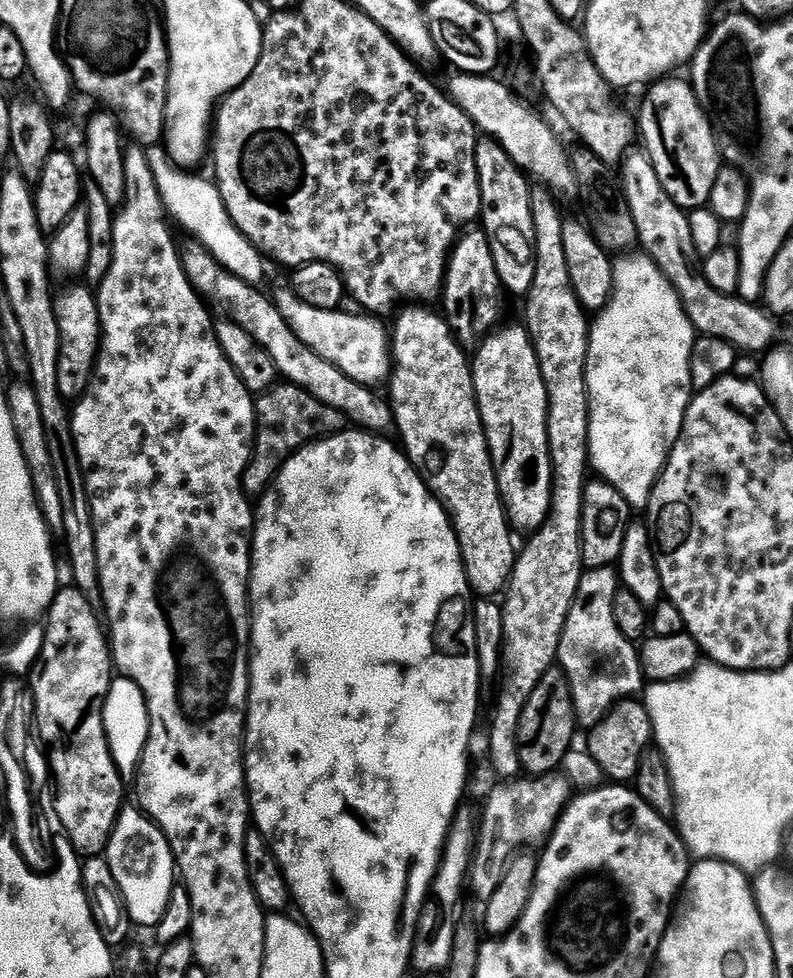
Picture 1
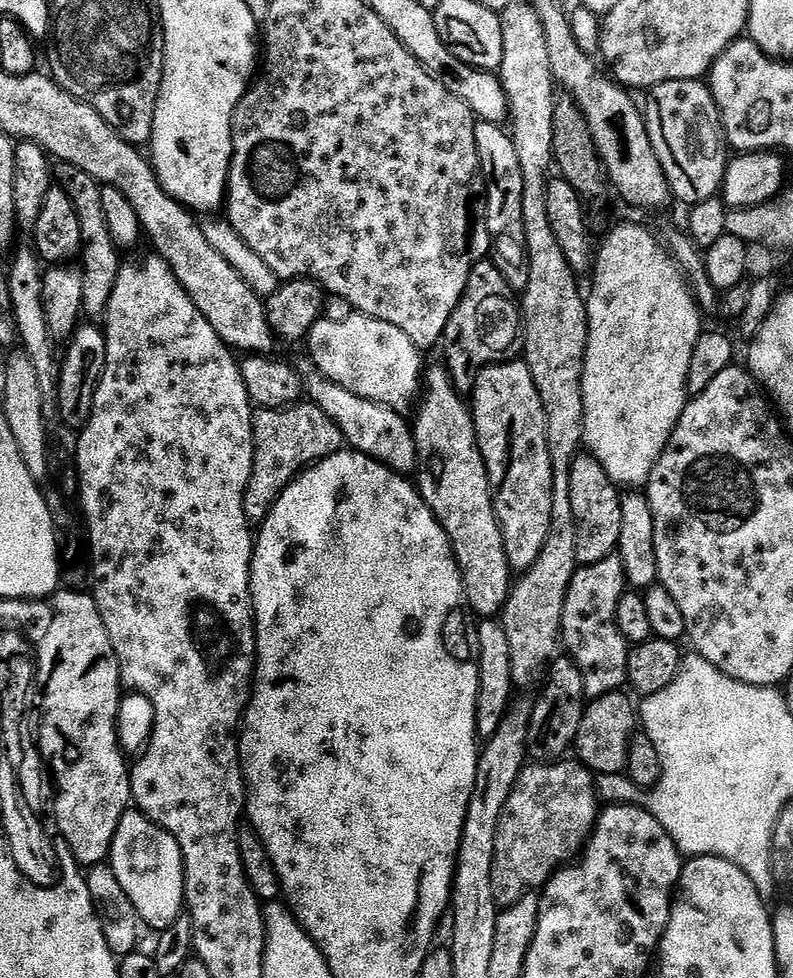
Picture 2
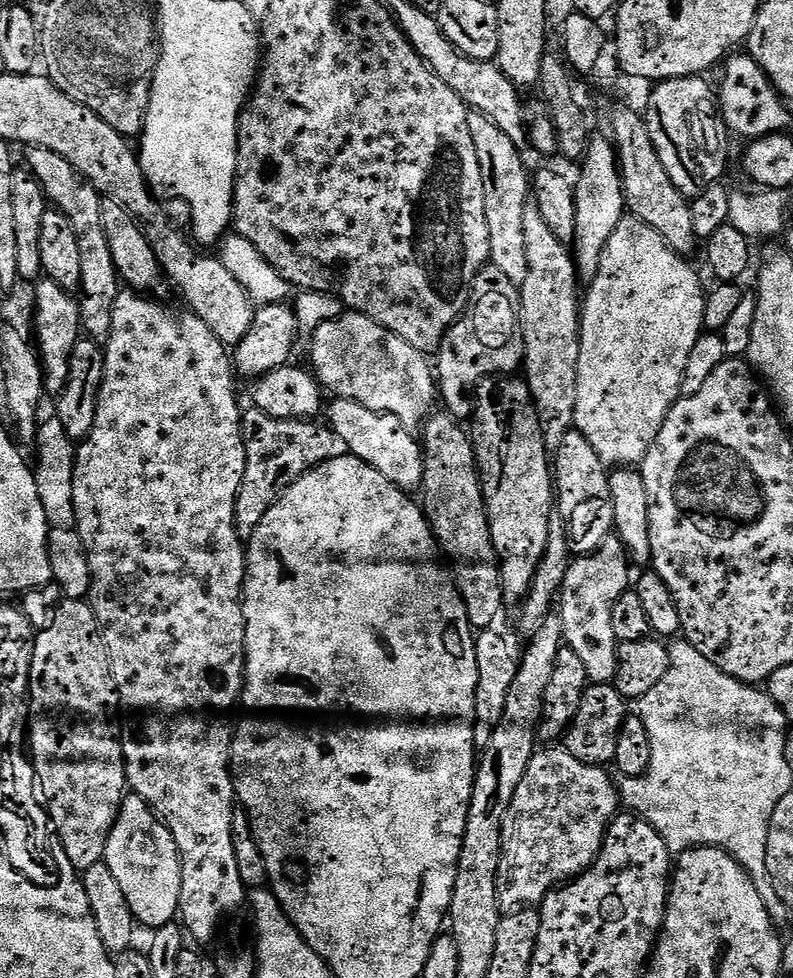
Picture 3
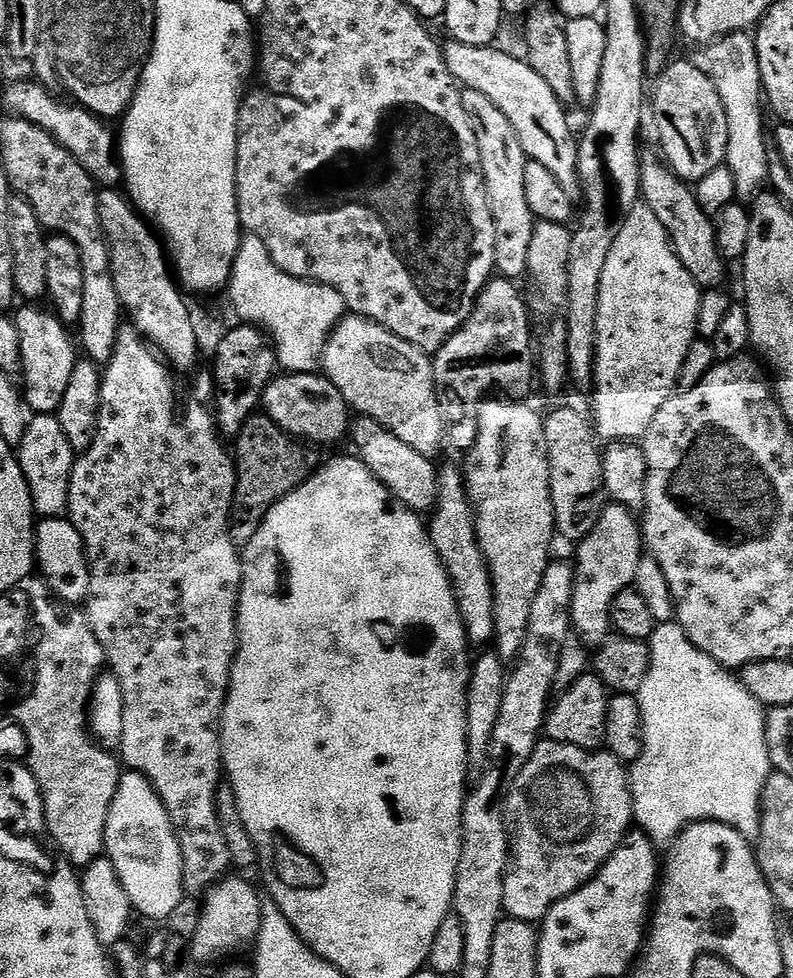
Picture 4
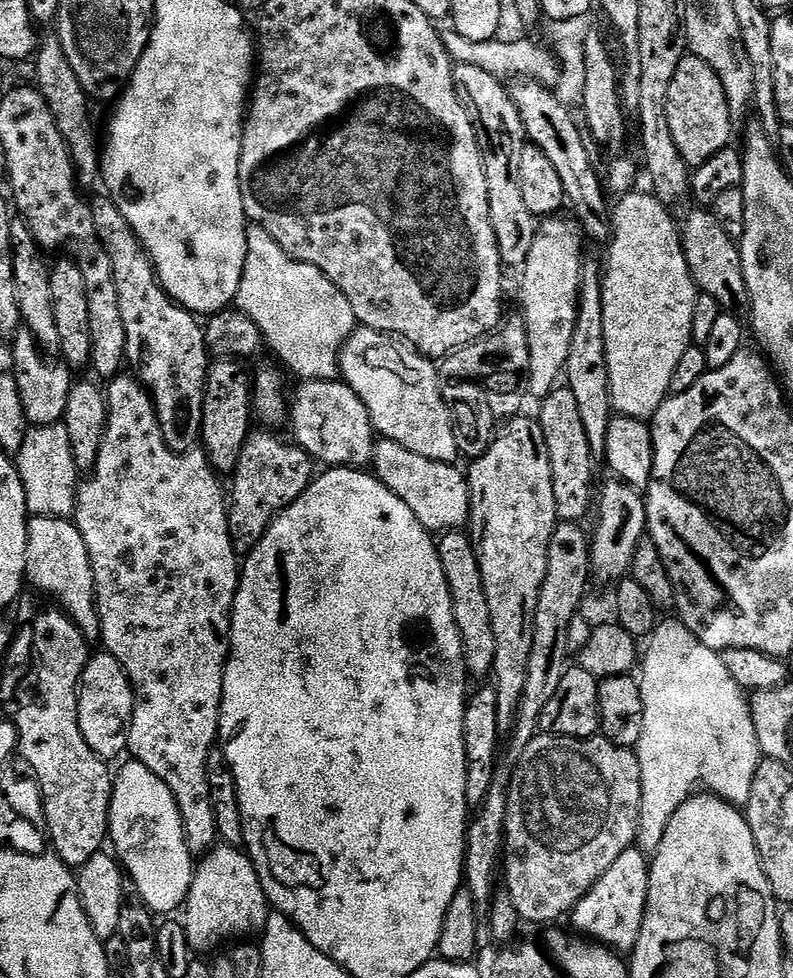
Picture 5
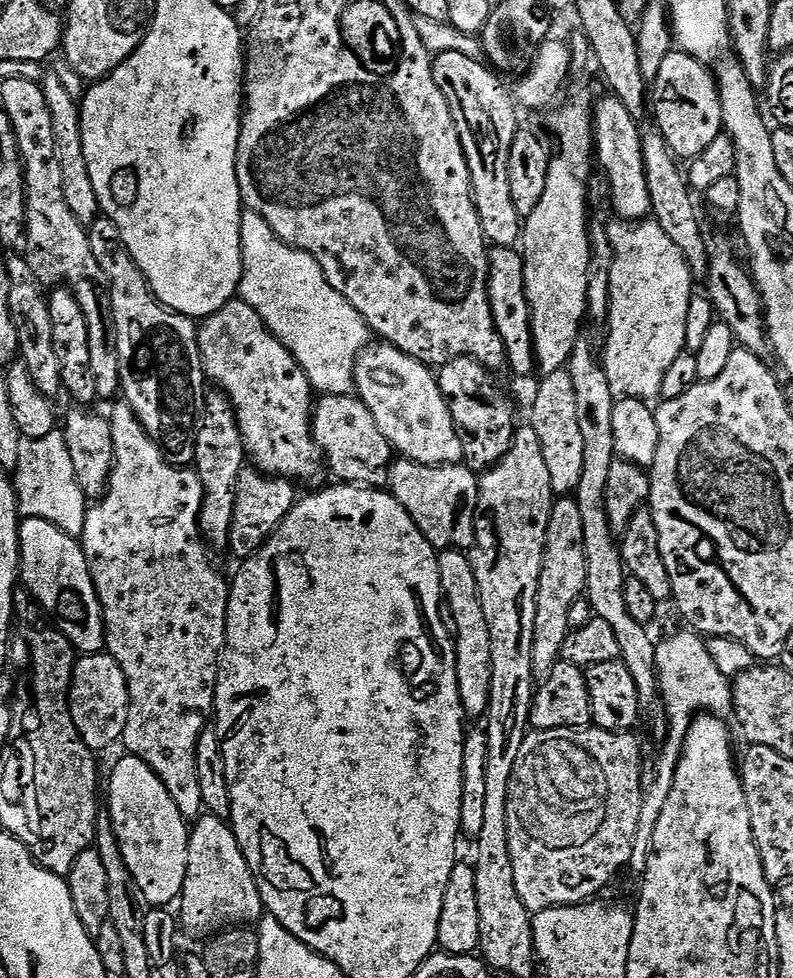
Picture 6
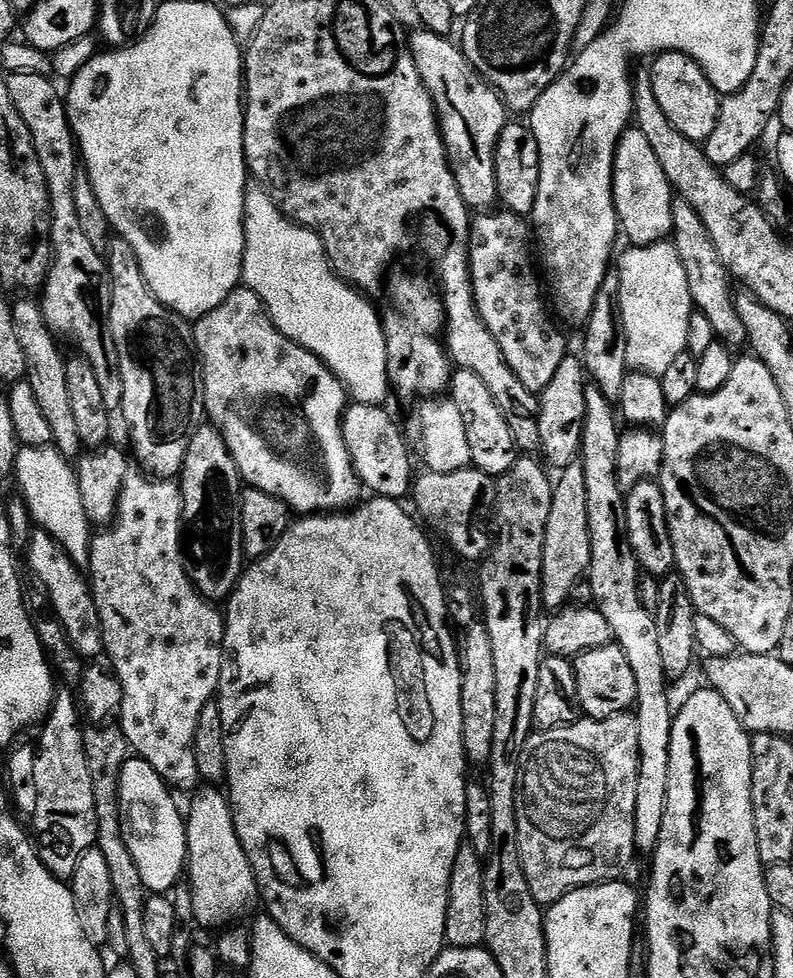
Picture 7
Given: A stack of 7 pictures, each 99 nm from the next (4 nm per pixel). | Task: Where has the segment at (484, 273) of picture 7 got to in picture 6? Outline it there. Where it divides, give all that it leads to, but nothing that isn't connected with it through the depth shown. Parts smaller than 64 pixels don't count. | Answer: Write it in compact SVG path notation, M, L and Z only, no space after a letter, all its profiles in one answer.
M516 248L491 249L488 258L488 293L492 303L492 317L496 329L506 346L508 368L520 376L528 376L537 371L535 338L532 336L532 315L526 298L524 285L524 258Z

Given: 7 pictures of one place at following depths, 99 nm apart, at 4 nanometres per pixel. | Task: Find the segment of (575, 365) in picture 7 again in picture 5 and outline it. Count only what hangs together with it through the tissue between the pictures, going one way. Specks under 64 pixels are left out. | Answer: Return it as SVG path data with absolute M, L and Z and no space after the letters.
M557 386L544 400L539 401L538 419L542 434L546 438L546 450L550 450L550 470L554 478L554 502L556 515L564 522L580 522L594 504L594 484L592 488L592 463L594 457L582 418L578 415L578 398L567 386Z

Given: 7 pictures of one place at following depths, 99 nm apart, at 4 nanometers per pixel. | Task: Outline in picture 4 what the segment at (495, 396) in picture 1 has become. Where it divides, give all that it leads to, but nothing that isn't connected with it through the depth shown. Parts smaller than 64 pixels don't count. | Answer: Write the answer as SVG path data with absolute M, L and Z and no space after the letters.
M488 398L480 406L480 421L478 422L478 438L472 449L466 454L468 460L462 464L462 471L466 477L468 486L468 500L472 503L472 511L476 513L476 533L482 554L488 563L488 572L492 576L492 589L494 590L494 652L505 662L515 661L519 656L522 646L526 642L526 630L530 626L530 610L534 607L534 598L538 595L538 586L542 586L542 574L546 574L552 552L552 536L557 535L556 519L554 518L554 506L550 494L550 462L548 461L548 447L546 446L546 434L544 433L544 421L541 413L536 413L528 405L511 398Z

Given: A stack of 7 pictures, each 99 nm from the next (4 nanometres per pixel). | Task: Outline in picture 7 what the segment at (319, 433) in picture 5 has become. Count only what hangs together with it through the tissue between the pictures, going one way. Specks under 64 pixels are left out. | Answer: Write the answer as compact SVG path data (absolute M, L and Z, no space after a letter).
M349 403L344 409L344 441L361 485L377 497L403 501L414 483L414 456L401 427L399 430L391 414L384 411L388 410L379 404Z

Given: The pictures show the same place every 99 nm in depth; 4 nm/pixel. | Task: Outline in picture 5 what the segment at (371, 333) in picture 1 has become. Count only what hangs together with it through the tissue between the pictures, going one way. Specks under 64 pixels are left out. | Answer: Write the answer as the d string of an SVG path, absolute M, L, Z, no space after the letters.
M357 327L340 351L339 375L362 398L372 426L385 440L398 442L422 458L456 464L460 451L454 438L452 415L440 393L438 368L398 336Z

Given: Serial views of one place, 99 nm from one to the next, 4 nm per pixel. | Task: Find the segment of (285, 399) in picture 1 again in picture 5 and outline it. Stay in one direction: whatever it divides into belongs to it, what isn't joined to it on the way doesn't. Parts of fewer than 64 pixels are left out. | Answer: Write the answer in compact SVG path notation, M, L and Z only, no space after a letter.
M249 431L236 471L230 476L232 488L230 484L230 499L227 501L228 533L238 554L251 552L252 547L264 537L273 520L285 508L289 508L314 479L314 461L305 448L275 436L272 433L275 431L256 431Z

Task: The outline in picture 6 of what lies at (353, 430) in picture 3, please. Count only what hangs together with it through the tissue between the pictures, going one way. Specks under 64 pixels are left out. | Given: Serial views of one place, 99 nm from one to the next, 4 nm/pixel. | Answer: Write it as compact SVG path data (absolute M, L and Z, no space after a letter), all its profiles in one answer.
M397 459L390 472L392 496L404 507L432 547L437 550L468 550L476 543L476 508L480 505L477 473L467 466L430 466L413 460Z

